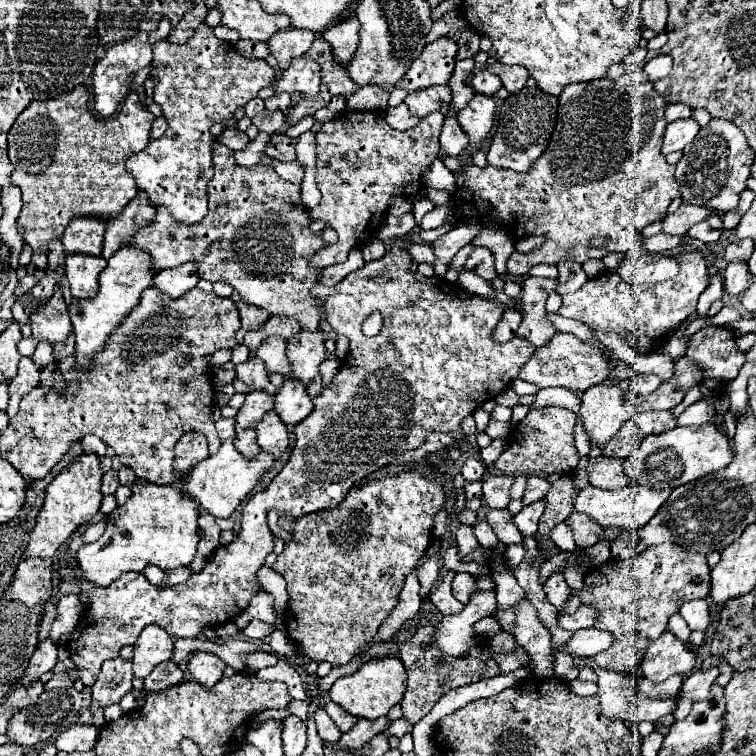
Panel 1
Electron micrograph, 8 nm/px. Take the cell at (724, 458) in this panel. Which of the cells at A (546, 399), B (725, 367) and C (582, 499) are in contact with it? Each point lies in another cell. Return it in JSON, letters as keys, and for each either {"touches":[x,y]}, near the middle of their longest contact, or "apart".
{"A":"apart","B":"apart","C":{"touches":[654,487]}}

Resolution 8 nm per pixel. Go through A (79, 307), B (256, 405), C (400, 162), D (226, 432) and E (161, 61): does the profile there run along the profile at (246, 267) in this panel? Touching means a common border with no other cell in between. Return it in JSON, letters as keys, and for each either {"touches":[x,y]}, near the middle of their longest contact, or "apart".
{"A":{"touches":[146,252]},"B":"apart","C":{"touches":[314,255]},"D":"apart","E":{"touches":[207,195]}}

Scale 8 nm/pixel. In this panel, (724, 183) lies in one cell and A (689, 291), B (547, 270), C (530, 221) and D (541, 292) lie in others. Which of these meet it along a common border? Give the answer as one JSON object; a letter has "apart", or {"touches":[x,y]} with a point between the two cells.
{"A":"apart","B":"apart","C":{"touches":[676,181]},"D":"apart"}

